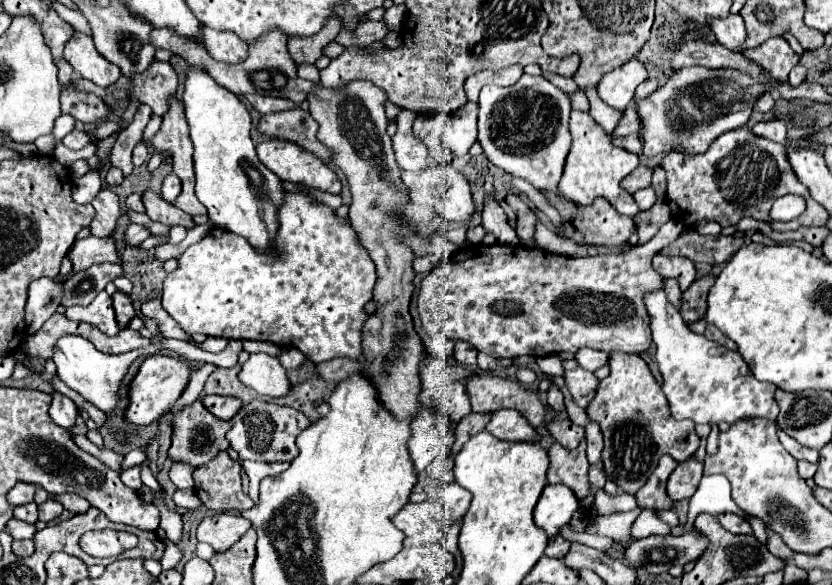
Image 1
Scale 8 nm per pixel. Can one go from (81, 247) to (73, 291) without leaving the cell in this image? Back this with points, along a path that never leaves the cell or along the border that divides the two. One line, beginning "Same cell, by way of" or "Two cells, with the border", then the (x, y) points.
Two cells, with the border (71, 274), (87, 270), (94, 264), (103, 264), (104, 262), (122, 266)

